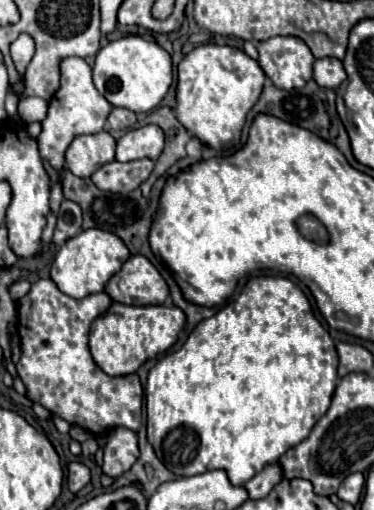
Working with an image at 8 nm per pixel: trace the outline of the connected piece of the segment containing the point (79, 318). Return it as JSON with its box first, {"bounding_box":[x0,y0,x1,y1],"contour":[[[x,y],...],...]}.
{"bounding_box":[16,280,142,434],"contour":[[[38,280],[32,290],[18,302],[18,334],[22,358],[16,364],[18,376],[28,388],[28,398],[94,434],[106,434],[116,426],[130,430],[140,428],[142,384],[138,374],[108,376],[90,356],[88,332],[92,322],[112,304],[104,292],[86,298],[72,298],[58,290],[52,280]]]}

